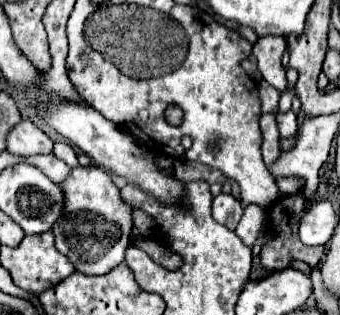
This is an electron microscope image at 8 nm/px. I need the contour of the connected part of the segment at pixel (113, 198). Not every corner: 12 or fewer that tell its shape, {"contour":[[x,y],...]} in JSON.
{"contour":[[73,168],[55,248],[81,274],[123,262],[133,228],[111,176]]}

